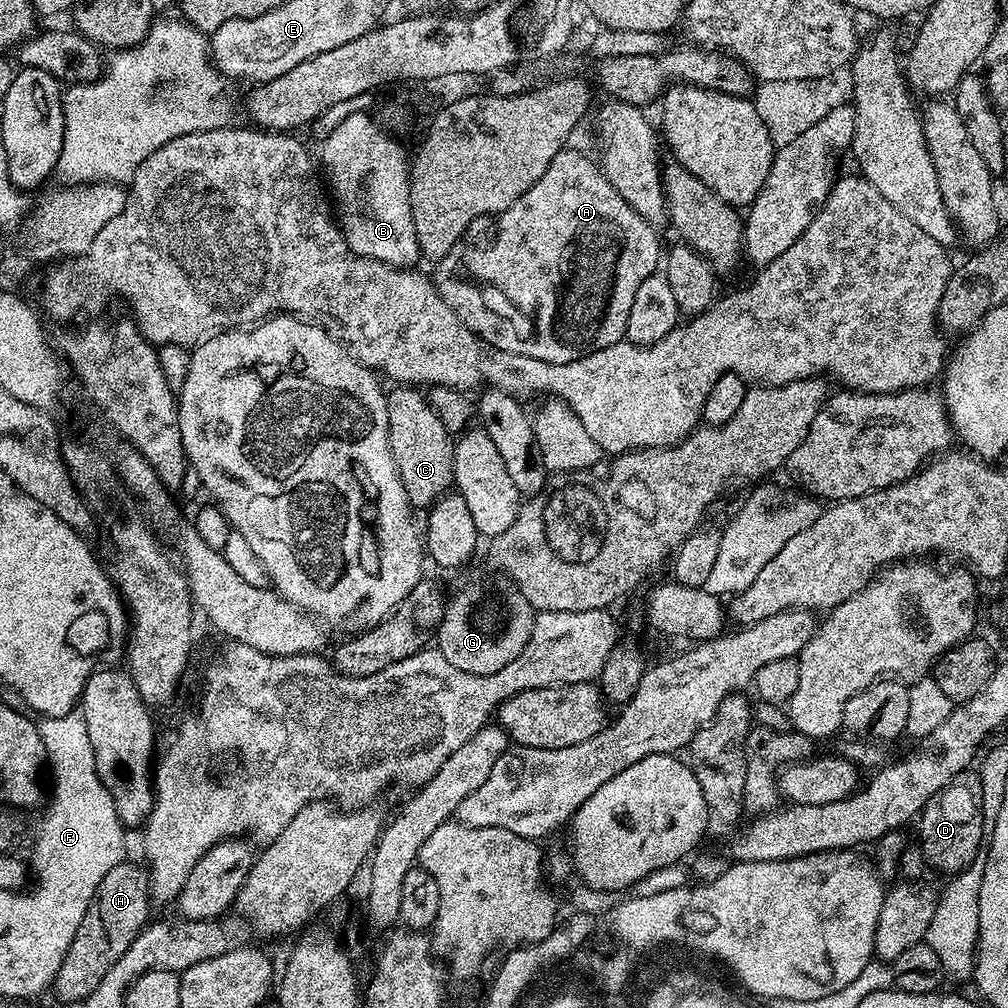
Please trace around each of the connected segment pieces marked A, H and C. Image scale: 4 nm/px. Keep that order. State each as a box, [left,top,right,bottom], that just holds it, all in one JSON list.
[[434,146,662,364],[52,862,152,1004],[388,386,454,510]]

